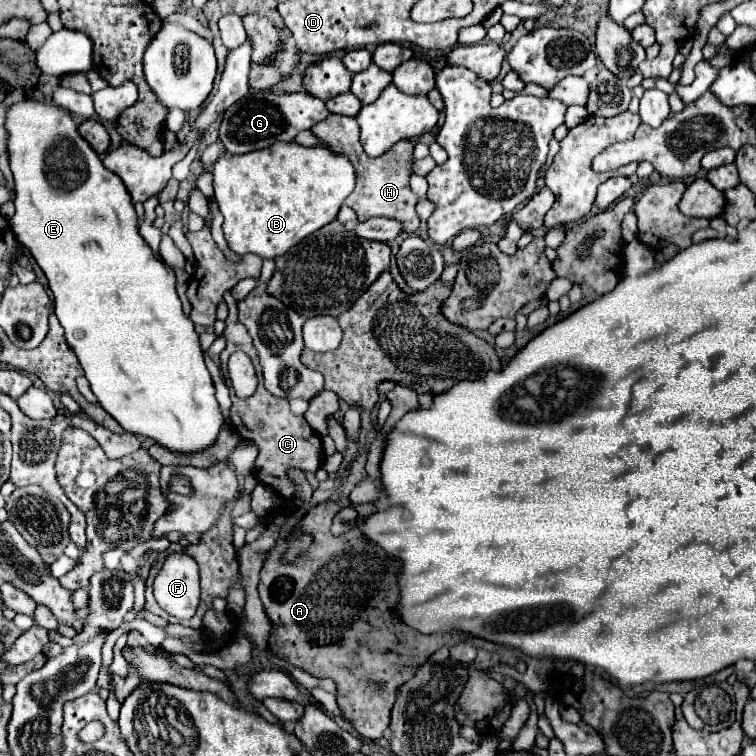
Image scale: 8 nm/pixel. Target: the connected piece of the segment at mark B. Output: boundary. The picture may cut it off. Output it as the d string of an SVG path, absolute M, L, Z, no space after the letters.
M294 141L290 143L274 143L274 147L262 151L250 151L244 155L224 153L214 165L214 191L218 207L224 215L224 237L228 247L238 253L254 253L262 259L276 259L284 255L290 247L298 245L304 237L318 231L326 223L334 221L344 199L354 191L356 175L352 163L334 155L326 147L302 147Z

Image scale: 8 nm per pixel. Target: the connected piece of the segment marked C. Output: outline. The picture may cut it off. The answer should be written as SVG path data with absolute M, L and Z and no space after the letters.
M258 385L258 391L248 399L238 399L236 395L232 395L230 423L242 439L252 441L260 447L260 455L256 459L256 477L276 493L296 493L296 485L288 477L290 467L316 473L324 459L320 435L314 433L306 419L292 417L288 399L278 399L270 395L264 385Z

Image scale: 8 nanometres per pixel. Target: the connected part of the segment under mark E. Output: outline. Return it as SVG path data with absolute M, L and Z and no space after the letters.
M28 99L18 101L18 103L10 105L10 109L8 109L6 129L10 133L10 139L8 139L10 169L14 173L14 185L16 185L16 199L14 199L16 213L10 219L10 229L12 229L14 237L32 253L32 257L36 259L36 263L40 265L44 275L48 277L50 289L54 293L54 313L66 331L66 341L72 347L72 351L76 353L76 357L86 373L86 379L90 381L90 387L92 387L94 395L98 397L98 403L122 425L122 429L126 433L132 433L138 437L148 437L148 439L156 441L158 445L162 445L164 449L174 451L174 453L192 455L192 453L206 451L208 447L212 447L216 443L220 427L222 427L222 413L220 413L220 405L216 401L216 389L214 389L212 377L206 369L204 353L200 349L200 341L198 341L194 323L186 317L180 297L176 293L174 271L172 271L172 267L162 263L162 259L140 237L138 215L134 211L132 199L130 199L124 183L102 165L98 153L80 137L76 123L72 121L70 113L66 113L62 107L44 105L44 103L28 101Z

